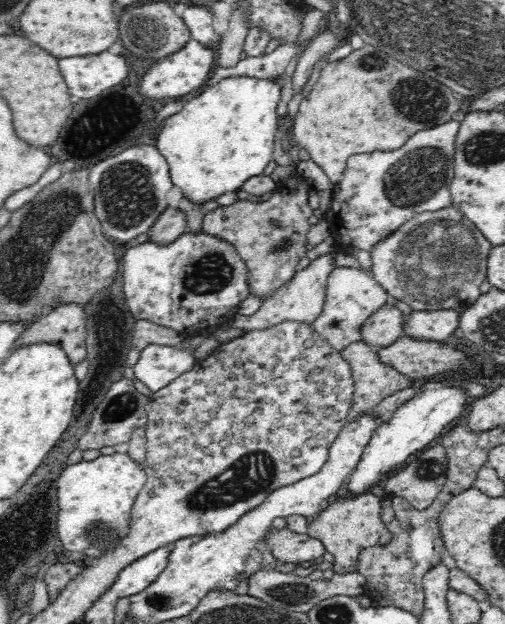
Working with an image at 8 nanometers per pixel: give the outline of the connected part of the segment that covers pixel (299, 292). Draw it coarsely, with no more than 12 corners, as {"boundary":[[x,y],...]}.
{"boundary":[[335,251],[312,260],[229,325],[246,333],[285,321],[311,324],[323,310]]}

